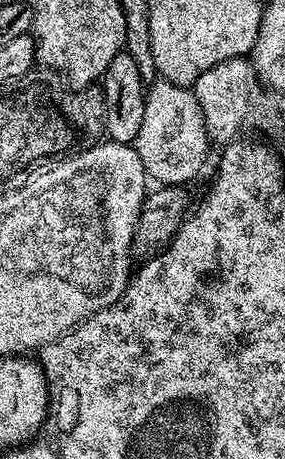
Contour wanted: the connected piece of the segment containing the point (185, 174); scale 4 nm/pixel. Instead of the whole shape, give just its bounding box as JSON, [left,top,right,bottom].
[133,80,210,186]

